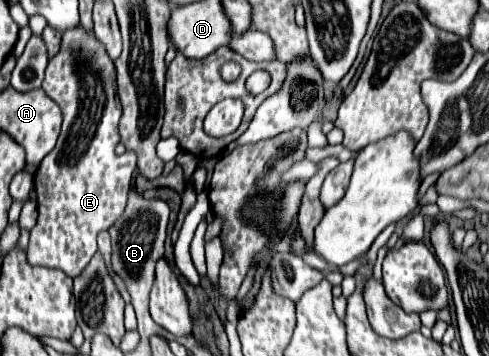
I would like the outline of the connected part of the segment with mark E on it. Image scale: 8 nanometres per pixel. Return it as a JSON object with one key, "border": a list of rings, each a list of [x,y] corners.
{"border":[[[78,25],[74,31],[62,35],[60,51],[50,59],[46,67],[46,79],[42,83],[46,95],[58,103],[62,109],[62,133],[56,147],[42,159],[34,173],[34,191],[38,201],[38,223],[30,231],[28,261],[32,265],[62,269],[68,277],[78,277],[78,273],[88,265],[96,253],[96,235],[108,229],[124,211],[126,197],[130,189],[130,177],[136,167],[136,155],[124,153],[116,155],[116,145],[120,141],[118,121],[122,115],[120,99],[116,97],[116,67],[108,57],[104,45],[96,41],[94,33],[88,33]]]}

